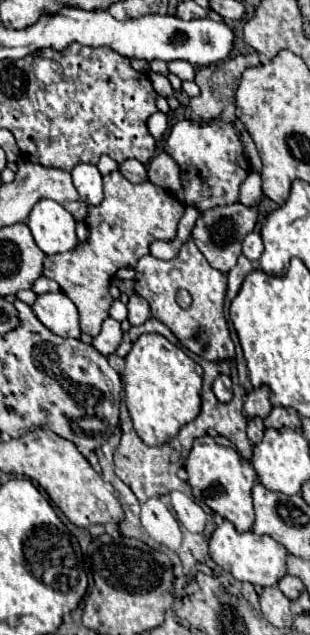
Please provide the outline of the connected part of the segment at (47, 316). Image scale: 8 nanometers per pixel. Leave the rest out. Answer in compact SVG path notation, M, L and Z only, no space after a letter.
M44 293L38 295L32 305L36 317L58 337L80 339L80 321L76 305L64 293Z

